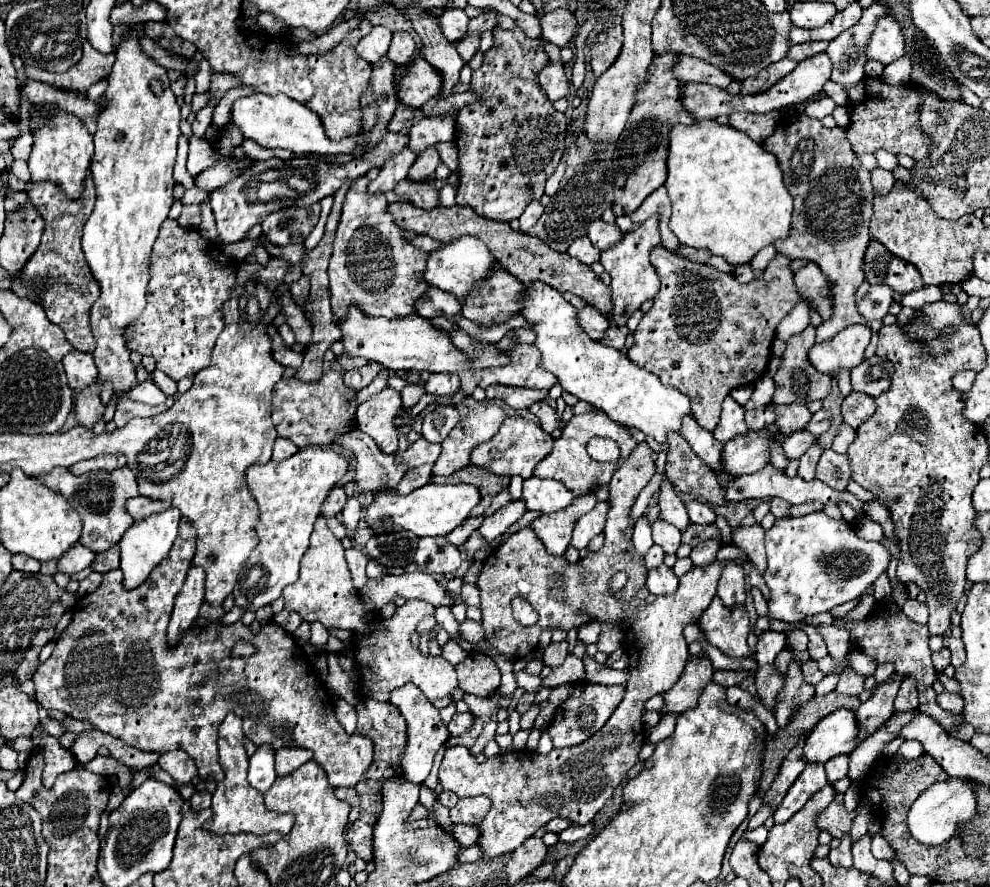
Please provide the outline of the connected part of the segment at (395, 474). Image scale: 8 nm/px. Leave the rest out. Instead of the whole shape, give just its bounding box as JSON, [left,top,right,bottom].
[333,430,407,494]

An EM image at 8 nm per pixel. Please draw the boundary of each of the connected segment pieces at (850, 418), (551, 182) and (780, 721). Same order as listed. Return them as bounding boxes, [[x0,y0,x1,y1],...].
[[841,392,875,428],[545,162,565,196],[775,662,815,728]]

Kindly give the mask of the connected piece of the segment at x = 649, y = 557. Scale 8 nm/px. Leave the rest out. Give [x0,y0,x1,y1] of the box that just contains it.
[645,546,665,568]

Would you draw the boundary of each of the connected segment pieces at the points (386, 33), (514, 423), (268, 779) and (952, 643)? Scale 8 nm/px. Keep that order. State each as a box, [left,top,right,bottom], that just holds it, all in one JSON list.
[[357,26,391,64],[471,418,553,476],[249,744,275,792],[949,638,965,668]]

